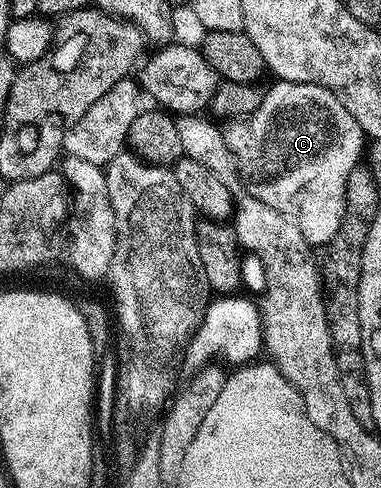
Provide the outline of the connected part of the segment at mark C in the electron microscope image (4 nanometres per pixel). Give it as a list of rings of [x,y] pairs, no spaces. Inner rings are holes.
[[[275,81],[272,84],[271,88],[263,91],[261,105],[257,105],[254,113],[246,121],[232,126],[235,128],[229,131],[231,151],[245,176],[246,190],[265,201],[265,205],[277,209],[277,213],[285,213],[285,217],[301,229],[301,237],[305,237],[307,243],[326,245],[337,229],[341,229],[343,214],[347,212],[349,173],[360,166],[365,155],[363,130],[357,121],[353,121],[353,113],[349,113],[349,109],[345,109],[329,89],[308,83]]]

